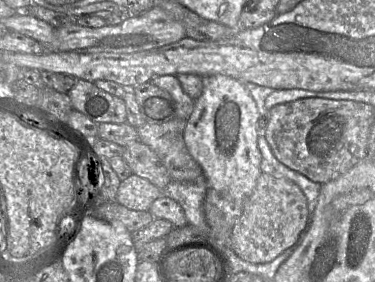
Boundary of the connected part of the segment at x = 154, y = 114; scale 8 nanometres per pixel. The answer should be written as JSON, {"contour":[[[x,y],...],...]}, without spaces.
{"contour":[[[153,82],[134,86],[134,94],[146,123],[162,124],[176,118],[174,99]]]}

